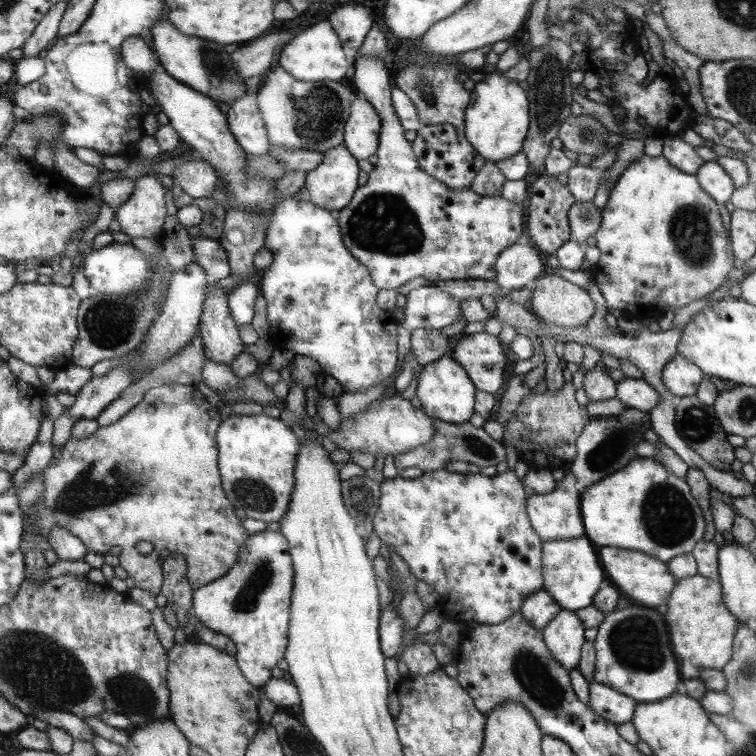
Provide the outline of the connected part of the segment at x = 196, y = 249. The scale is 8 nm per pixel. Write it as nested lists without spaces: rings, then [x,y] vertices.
[[[197,237],[193,241],[193,254],[195,256],[192,262],[203,268],[210,282],[231,275],[228,256],[225,255],[225,248],[221,247],[219,240],[213,237]]]

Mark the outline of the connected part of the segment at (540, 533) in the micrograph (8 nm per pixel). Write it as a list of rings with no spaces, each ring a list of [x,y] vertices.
[[[571,470],[564,471],[563,478],[556,482],[556,488],[543,495],[529,496],[528,516],[532,521],[537,536],[544,541],[576,539],[584,536],[583,517],[580,513],[580,490],[577,488],[577,480],[571,474]]]

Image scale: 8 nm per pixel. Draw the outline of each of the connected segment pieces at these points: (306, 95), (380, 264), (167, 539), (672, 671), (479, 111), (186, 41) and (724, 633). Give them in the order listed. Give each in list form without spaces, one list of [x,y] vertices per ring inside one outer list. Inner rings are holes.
[[[273,68],[256,91],[259,115],[270,145],[324,154],[344,142],[344,126],[352,106],[351,90],[339,82],[294,80],[284,68]]]
[[[354,55],[352,57],[351,69],[349,74],[352,80],[353,88],[363,99],[369,100],[371,107],[375,109],[377,115],[380,116],[380,134],[379,134],[379,146],[376,150],[377,162],[372,166],[372,170],[368,173],[368,179],[364,186],[360,187],[347,207],[342,208],[335,213],[336,220],[339,222],[340,233],[343,237],[345,248],[361,264],[365,265],[368,272],[372,276],[373,284],[377,288],[389,289],[397,288],[404,282],[411,280],[412,278],[425,278],[427,281],[437,280],[467,280],[467,279],[485,279],[495,280],[496,274],[496,260],[499,258],[501,251],[504,248],[511,247],[511,244],[517,240],[517,236],[521,234],[523,230],[523,214],[521,214],[521,208],[509,200],[503,200],[501,196],[481,196],[478,193],[473,192],[471,189],[450,189],[444,185],[441,181],[438,181],[436,177],[430,177],[428,173],[420,167],[419,161],[416,159],[415,153],[412,151],[412,143],[405,139],[404,127],[400,124],[400,119],[396,115],[396,110],[393,108],[391,96],[391,84],[389,84],[389,71],[383,65],[383,61],[378,57],[371,57],[371,55]]]
[[[173,382],[167,384],[161,384],[159,386],[153,386],[149,390],[143,392],[143,398],[139,400],[128,410],[117,422],[110,423],[106,426],[101,426],[84,440],[72,440],[69,438],[63,448],[61,448],[61,454],[56,458],[56,464],[49,464],[45,470],[43,470],[43,483],[44,492],[42,496],[29,508],[25,510],[25,517],[33,521],[33,531],[37,535],[43,537],[43,542],[47,545],[47,535],[49,535],[49,529],[53,527],[61,526],[73,536],[77,537],[88,550],[98,553],[103,556],[109,552],[111,546],[119,546],[120,554],[118,556],[118,566],[121,567],[126,573],[127,577],[132,578],[135,588],[141,588],[141,590],[147,590],[150,595],[157,595],[160,592],[161,584],[163,583],[163,573],[160,565],[157,564],[161,550],[168,550],[169,553],[180,553],[186,561],[186,577],[193,590],[205,586],[224,576],[232,568],[232,565],[238,558],[239,548],[241,544],[245,543],[247,538],[247,532],[243,530],[241,526],[241,520],[235,518],[233,514],[233,508],[229,504],[229,500],[223,496],[223,490],[221,490],[221,484],[219,484],[219,472],[217,472],[217,448],[216,448],[216,431],[221,425],[221,418],[217,414],[217,407],[209,402],[205,402],[203,395],[199,394],[198,390],[193,390],[192,385],[181,385]],[[137,542],[149,542],[152,546],[152,550],[149,554],[140,554],[135,547]]]
[[[647,608],[614,609],[596,626],[593,681],[608,685],[637,703],[667,699],[675,693],[679,680],[677,664],[669,648],[669,636],[659,614]]]
[[[499,70],[484,75],[484,80],[474,86],[473,104],[468,104],[465,108],[462,129],[467,142],[482,158],[495,163],[521,151],[527,132],[529,104],[525,92],[514,81],[505,79]]]
[[[158,20],[149,29],[153,51],[156,52],[159,64],[165,72],[176,78],[178,82],[195,89],[213,101],[220,100],[231,103],[239,96],[247,94],[244,81],[238,76],[236,69],[231,66],[230,54],[221,44],[179,32],[171,21]]]
[[[701,575],[676,579],[669,597],[669,604],[665,604],[665,624],[669,626],[669,636],[673,638],[673,652],[677,652],[677,660],[681,660],[681,678],[697,679],[704,669],[721,670],[732,658],[733,635],[735,634],[737,620],[723,602],[723,589],[718,579],[711,579]]]

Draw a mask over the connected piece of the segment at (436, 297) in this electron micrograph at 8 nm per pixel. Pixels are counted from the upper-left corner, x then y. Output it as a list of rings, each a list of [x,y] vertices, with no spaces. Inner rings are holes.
[[[419,286],[410,290],[405,296],[406,303],[402,310],[404,319],[401,321],[401,325],[397,327],[397,352],[401,352],[401,360],[407,354],[407,350],[410,350],[410,332],[412,330],[417,328],[440,330],[449,324],[455,324],[457,320],[464,320],[459,309],[460,301],[453,299],[451,295],[435,288],[435,286]]]

